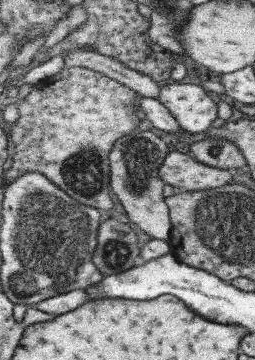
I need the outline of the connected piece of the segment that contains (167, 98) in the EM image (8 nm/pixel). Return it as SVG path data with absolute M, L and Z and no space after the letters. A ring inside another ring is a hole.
M198 81L192 84L164 83L158 99L173 113L180 126L191 133L206 132L217 120L217 102L211 96L207 96L207 92Z

